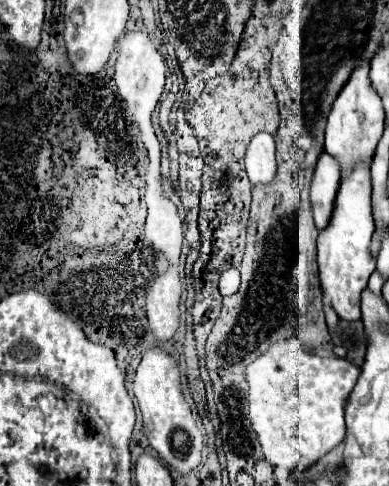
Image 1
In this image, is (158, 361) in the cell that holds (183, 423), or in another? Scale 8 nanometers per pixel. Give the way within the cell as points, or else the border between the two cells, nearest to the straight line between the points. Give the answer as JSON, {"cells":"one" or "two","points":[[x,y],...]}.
{"cells":"one","points":[[174,389],[166,383]]}

